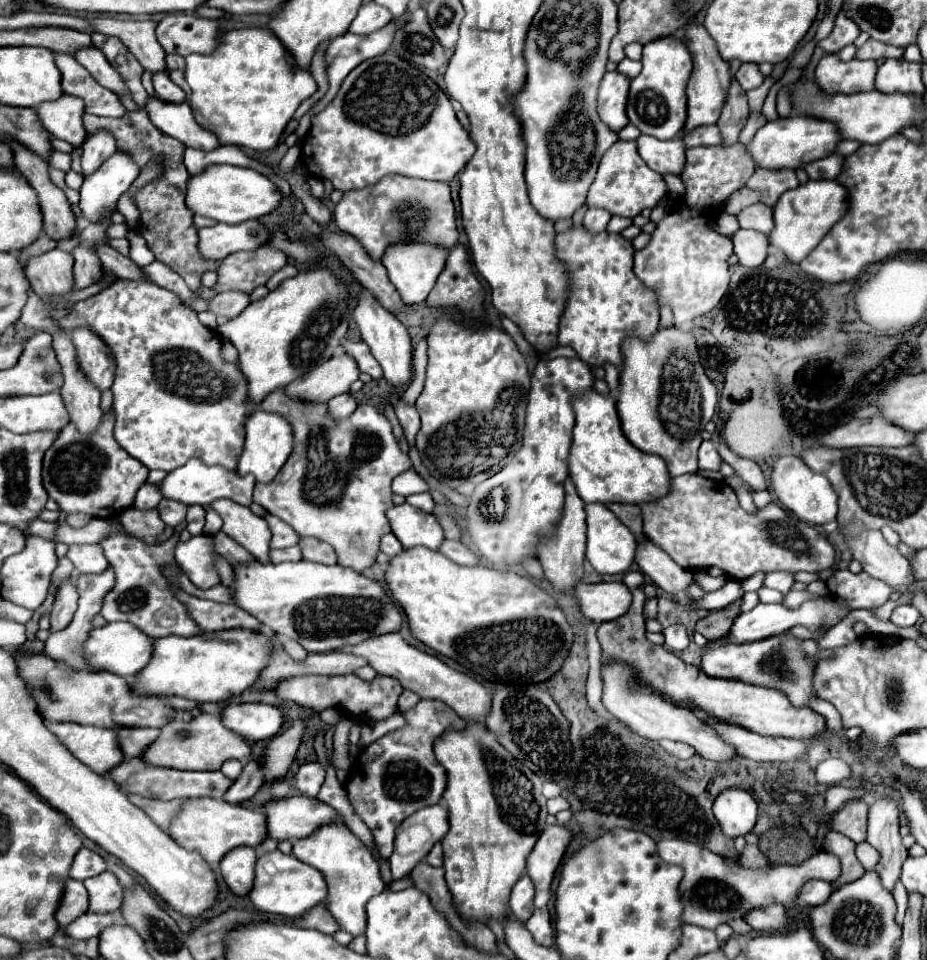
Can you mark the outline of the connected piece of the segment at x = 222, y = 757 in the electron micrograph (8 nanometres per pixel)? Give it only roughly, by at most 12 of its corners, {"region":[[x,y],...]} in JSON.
{"region":[[202,713],[172,719],[140,759],[170,769],[212,767],[250,745]]}

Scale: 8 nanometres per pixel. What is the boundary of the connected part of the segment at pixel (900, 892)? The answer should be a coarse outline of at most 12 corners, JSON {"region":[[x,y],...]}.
{"region":[[896,883],[894,901],[898,905],[896,921],[902,923],[906,911],[906,889]]}

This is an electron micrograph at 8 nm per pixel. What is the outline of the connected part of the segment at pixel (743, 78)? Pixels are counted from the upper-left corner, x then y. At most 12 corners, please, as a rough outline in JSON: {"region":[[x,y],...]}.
{"region":[[742,63],[736,79],[742,89],[762,85],[764,75],[756,63]]}

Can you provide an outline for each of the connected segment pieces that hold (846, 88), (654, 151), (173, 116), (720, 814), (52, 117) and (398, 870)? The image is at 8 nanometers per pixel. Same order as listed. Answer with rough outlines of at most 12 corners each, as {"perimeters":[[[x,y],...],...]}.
{"perimeters":[[[826,55],[816,83],[826,93],[872,91],[876,61]],[[638,137],[640,157],[660,175],[680,175],[686,145],[680,137]],[[150,97],[146,111],[160,131],[190,149],[212,151],[218,137],[194,121],[186,101]],[[748,791],[718,793],[714,817],[736,839],[752,831],[758,805]],[[64,93],[38,105],[38,117],[58,139],[86,141],[84,101]],[[430,805],[396,831],[392,879],[406,877],[448,831],[448,809]]]}

